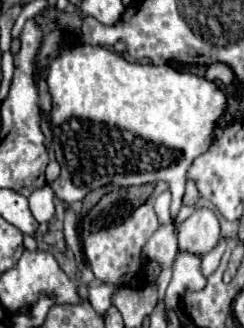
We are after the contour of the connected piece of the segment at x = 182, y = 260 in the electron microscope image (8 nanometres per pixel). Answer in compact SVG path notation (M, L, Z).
M178 253L172 269L174 275L168 285L164 305L166 309L176 311L188 291L200 291L206 287L206 277L200 273L200 257L192 253Z

